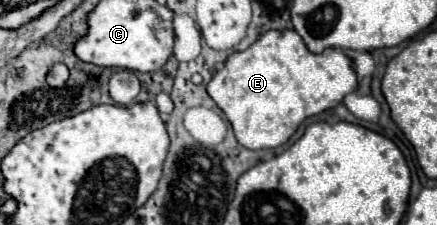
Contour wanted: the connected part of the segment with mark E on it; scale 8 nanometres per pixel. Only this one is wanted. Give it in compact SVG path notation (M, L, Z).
M270 30L262 34L248 50L234 52L228 56L222 70L218 70L210 80L208 94L230 120L236 140L250 150L260 150L282 146L306 118L336 108L346 94L356 90L356 86L358 78L352 68L352 60L342 50L328 48L322 54L312 54L298 32Z

